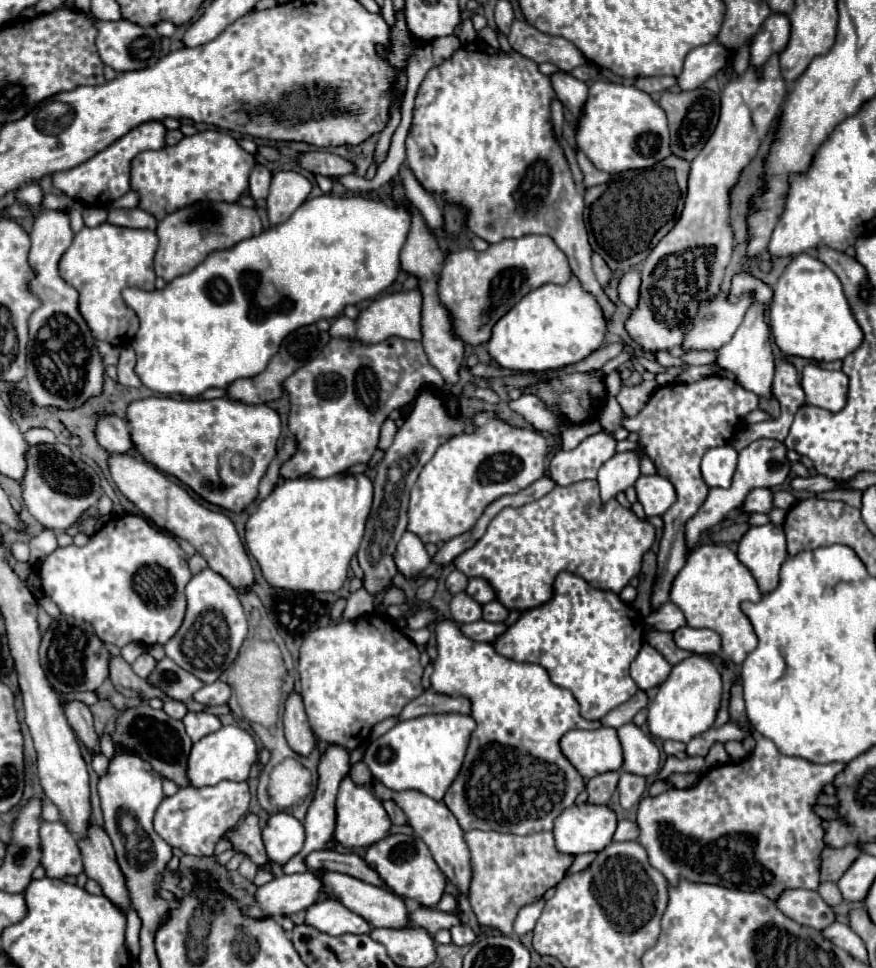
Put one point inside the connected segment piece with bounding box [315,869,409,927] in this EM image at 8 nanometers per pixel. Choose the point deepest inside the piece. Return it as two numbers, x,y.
381,908

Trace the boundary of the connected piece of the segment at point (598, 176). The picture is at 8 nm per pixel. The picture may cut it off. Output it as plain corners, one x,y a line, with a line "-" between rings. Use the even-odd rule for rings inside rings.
577,151
577,161
579,161
579,167
583,171
583,183
585,183
585,187
595,187
595,185
601,185
601,183
609,181
609,173
599,171
581,151

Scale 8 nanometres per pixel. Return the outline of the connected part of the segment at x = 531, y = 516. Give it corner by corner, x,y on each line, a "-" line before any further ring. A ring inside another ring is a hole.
579,481
567,487
555,487
539,501
523,507
505,507
487,527
485,535
455,559
455,567
467,577
487,577
499,593
499,601
507,609
527,611
547,603
553,595
553,581
561,571
569,571
585,579
591,587
621,593
633,577
641,571
641,559
655,543
655,527
647,519
639,519
631,509
619,505
617,499
609,499
605,505
599,497
597,481

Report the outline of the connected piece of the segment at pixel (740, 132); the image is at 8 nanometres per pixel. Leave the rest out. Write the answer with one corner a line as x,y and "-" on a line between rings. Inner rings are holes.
773,53
763,67
757,69
749,65
743,75
729,79
725,85
715,133
699,157
691,161
689,193
681,219
649,253
641,269
639,307
627,319
625,327
645,351
655,353
679,347
679,341
683,341
683,325
687,325
687,317
695,313
695,305
721,289
733,251
731,229
727,229
727,189
735,185
739,169
755,157
785,97
787,85
779,71
777,53

